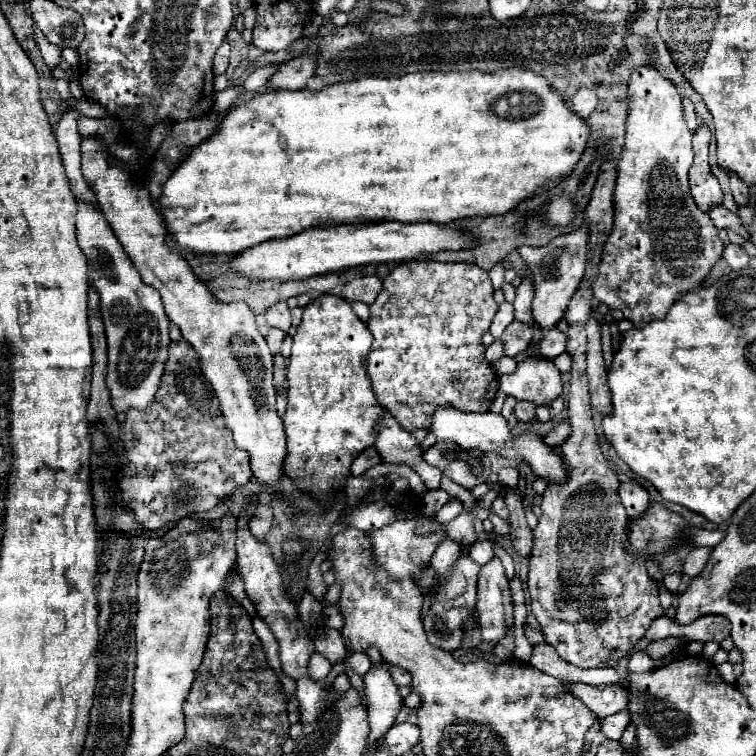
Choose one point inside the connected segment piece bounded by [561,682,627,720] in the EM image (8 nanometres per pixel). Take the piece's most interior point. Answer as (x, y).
(603, 700)

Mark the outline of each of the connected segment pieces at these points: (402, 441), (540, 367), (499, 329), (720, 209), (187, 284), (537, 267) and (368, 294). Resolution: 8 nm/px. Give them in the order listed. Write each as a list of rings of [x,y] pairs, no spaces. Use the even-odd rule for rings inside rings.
[[[385,412],[375,424],[375,444],[373,444],[381,456],[383,462],[389,464],[409,464],[425,482],[429,490],[439,488],[441,482],[441,470],[429,466],[423,458],[423,450],[419,448],[419,442],[405,430],[399,428],[395,418]]]
[[[525,358],[513,374],[499,378],[499,390],[517,400],[549,404],[561,394],[561,372],[549,358]]]
[[[503,302],[493,318],[493,324],[491,324],[491,334],[495,338],[499,338],[503,334],[503,330],[513,322],[513,306],[509,302]]]
[[[723,204],[711,206],[707,214],[711,216],[711,220],[713,220],[713,224],[715,224],[717,228],[731,228],[731,230],[735,230],[737,234],[741,234],[745,240],[749,240],[749,234],[747,234],[747,230],[741,226],[741,222],[739,222],[737,214],[729,212]]]
[[[81,138],[81,166],[89,188],[97,196],[105,220],[113,228],[113,234],[117,236],[125,254],[131,258],[133,266],[139,270],[141,280],[159,290],[169,320],[179,326],[183,338],[197,350],[201,370],[213,386],[235,444],[249,452],[253,476],[263,488],[273,490],[275,502],[287,504],[289,500],[276,492],[282,476],[287,475],[283,470],[287,436],[283,430],[283,420],[275,410],[277,392],[273,386],[273,356],[265,338],[257,330],[253,310],[249,310],[245,302],[217,302],[215,296],[195,278],[185,258],[167,248],[165,222],[157,214],[149,190],[143,188],[143,182],[139,182],[129,170],[111,164],[111,156],[101,138]]]
[[[583,224],[571,234],[557,236],[547,246],[533,248],[533,246],[519,246],[519,256],[531,266],[533,270],[533,286],[535,286],[535,298],[531,304],[535,322],[549,330],[553,328],[565,314],[565,306],[569,304],[569,298],[573,298],[577,286],[583,280],[585,266],[587,266],[587,250],[589,250],[589,224]]]
[[[365,276],[365,278],[357,278],[345,284],[341,296],[349,302],[353,300],[361,300],[365,304],[373,304],[373,298],[377,298],[377,294],[381,292],[381,278],[379,276]]]

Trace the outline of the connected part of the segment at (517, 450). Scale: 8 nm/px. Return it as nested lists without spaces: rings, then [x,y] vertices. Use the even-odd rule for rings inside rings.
[[[439,406],[431,416],[429,416],[429,434],[435,434],[437,440],[453,440],[457,446],[471,450],[477,448],[481,452],[493,452],[499,454],[507,460],[523,460],[531,466],[533,474],[537,478],[547,480],[547,484],[559,484],[565,482],[565,458],[559,452],[559,448],[553,448],[543,442],[543,438],[535,432],[527,432],[521,436],[513,436],[511,428],[507,426],[507,420],[501,414],[495,412],[485,412],[485,414],[465,414],[463,410],[457,410],[453,406]]]

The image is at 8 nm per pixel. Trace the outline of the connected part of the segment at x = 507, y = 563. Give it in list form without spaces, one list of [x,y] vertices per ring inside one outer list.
[[[493,544],[493,546],[495,546],[495,556],[499,556],[499,558],[501,558],[501,562],[503,562],[503,566],[505,566],[505,574],[507,574],[507,578],[511,580],[511,578],[515,576],[515,564],[513,564],[511,556],[509,556],[503,548],[499,548],[497,544]]]

